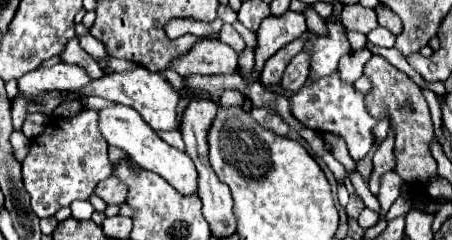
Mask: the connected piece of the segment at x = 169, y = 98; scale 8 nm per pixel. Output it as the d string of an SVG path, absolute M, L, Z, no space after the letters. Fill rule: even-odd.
M137 68L137 70L131 70L131 72L105 74L103 78L93 80L85 90L69 94L69 98L75 100L77 96L83 96L83 94L101 96L105 100L113 100L113 102L121 102L121 104L131 104L143 116L143 120L157 132L167 132L167 130L177 130L179 128L175 106L179 106L181 94L159 72L149 72L147 68Z

